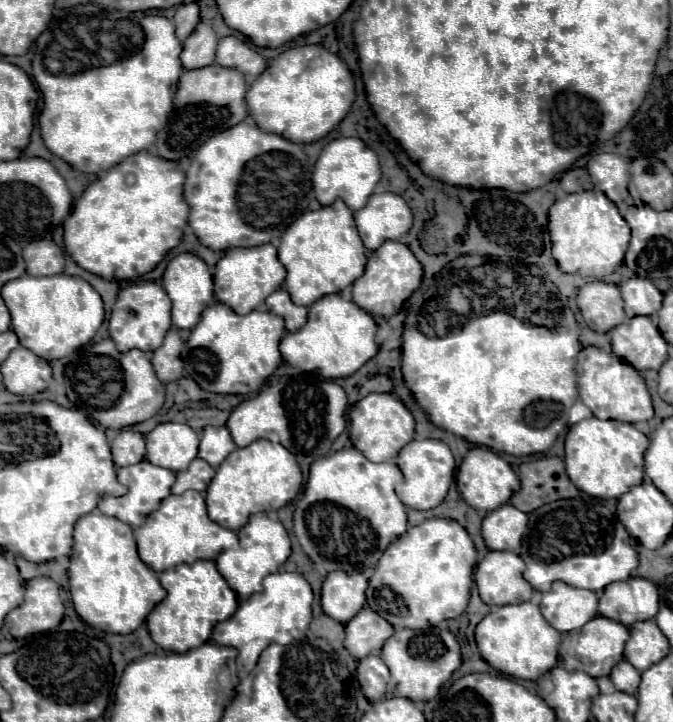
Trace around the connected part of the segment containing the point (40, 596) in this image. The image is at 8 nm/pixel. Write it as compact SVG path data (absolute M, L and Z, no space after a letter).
M40 576L34 580L26 582L26 596L24 596L24 604L18 606L16 610L12 610L6 616L6 626L10 630L10 634L14 638L26 638L30 634L38 634L38 632L48 632L52 628L56 628L62 622L64 616L64 604L60 600L60 588L52 578Z

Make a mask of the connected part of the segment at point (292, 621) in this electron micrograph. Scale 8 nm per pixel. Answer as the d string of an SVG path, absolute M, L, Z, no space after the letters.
M276 572L268 574L262 582L262 592L252 594L246 598L234 616L224 620L222 624L214 626L212 640L220 646L232 646L238 650L236 666L240 672L250 672L258 662L260 652L276 642L288 645L295 640L305 637L310 618L312 618L312 588L298 572Z

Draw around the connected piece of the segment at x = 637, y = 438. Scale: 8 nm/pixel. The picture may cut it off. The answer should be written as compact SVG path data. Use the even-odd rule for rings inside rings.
M588 418L570 426L566 436L566 472L574 486L594 498L620 498L632 486L638 486L644 478L644 452L648 438L632 424L618 420Z

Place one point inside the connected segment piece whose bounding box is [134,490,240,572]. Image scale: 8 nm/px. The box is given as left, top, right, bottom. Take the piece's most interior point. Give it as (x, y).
(180, 531)

